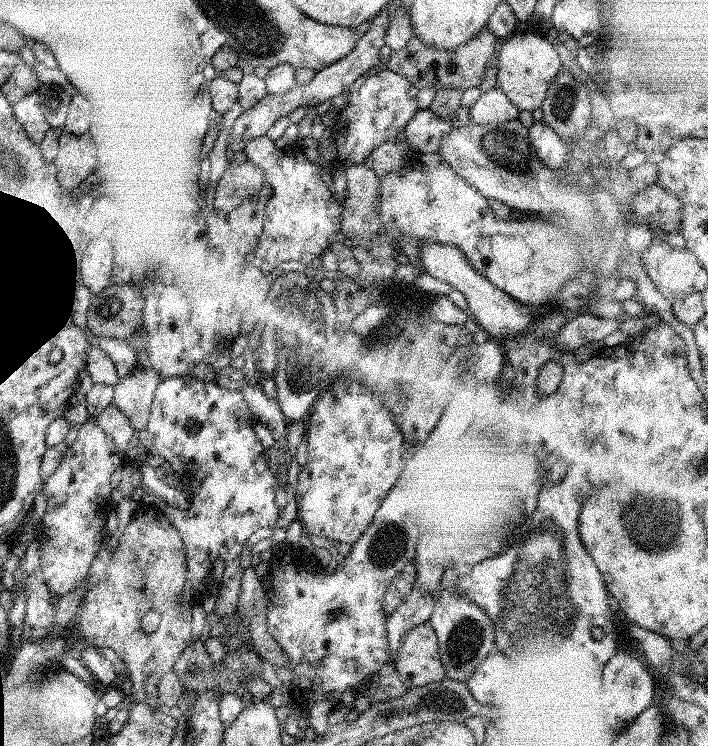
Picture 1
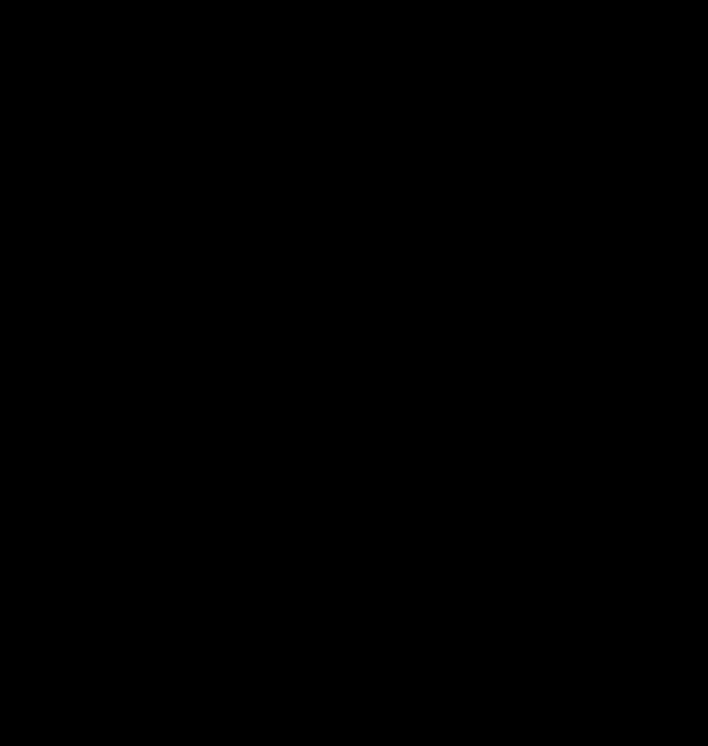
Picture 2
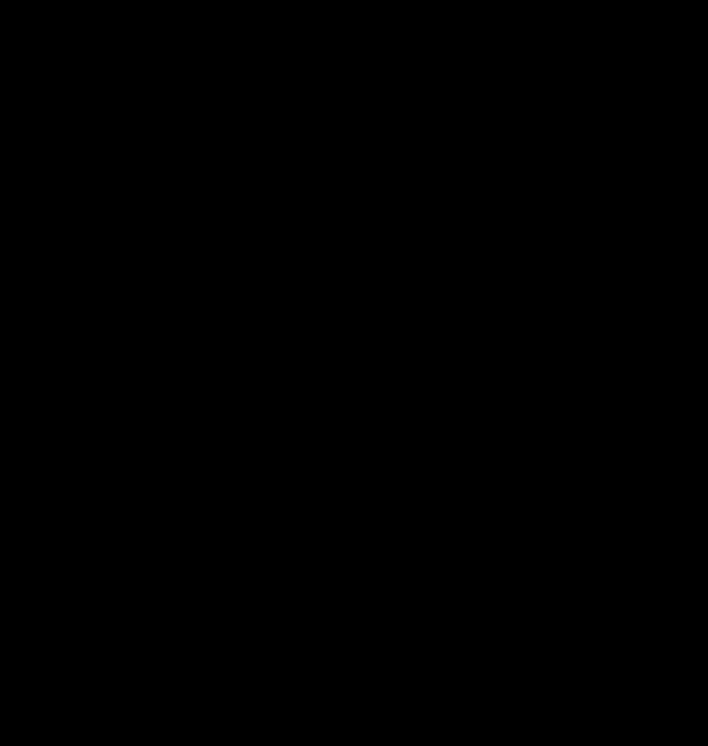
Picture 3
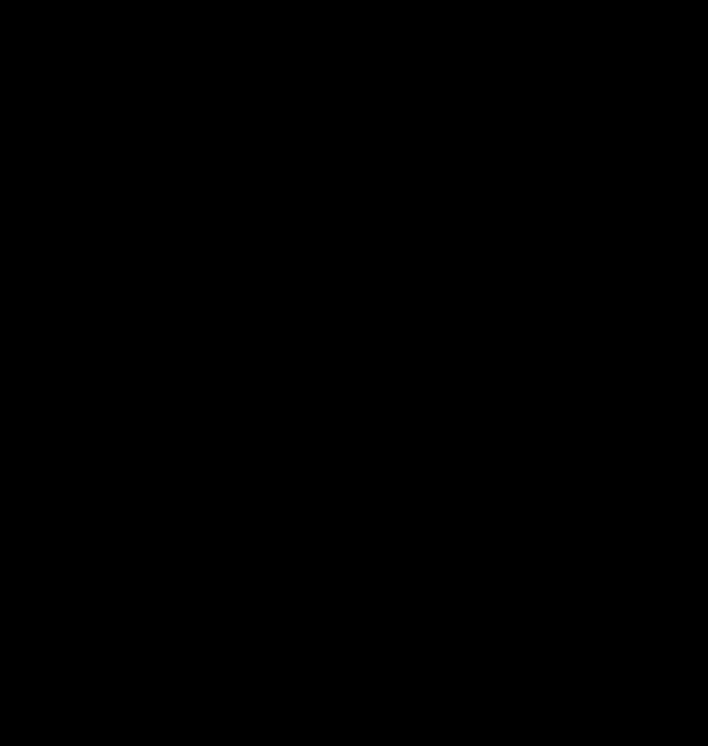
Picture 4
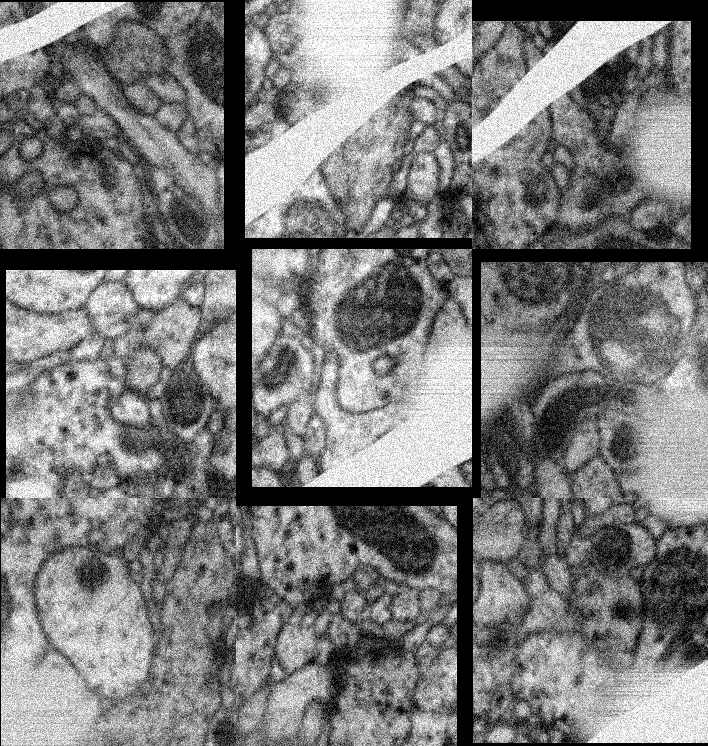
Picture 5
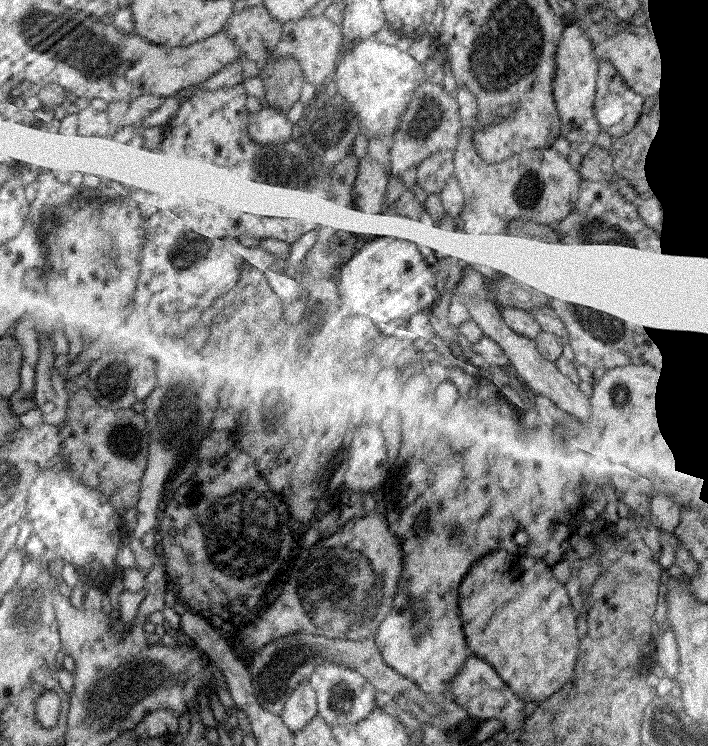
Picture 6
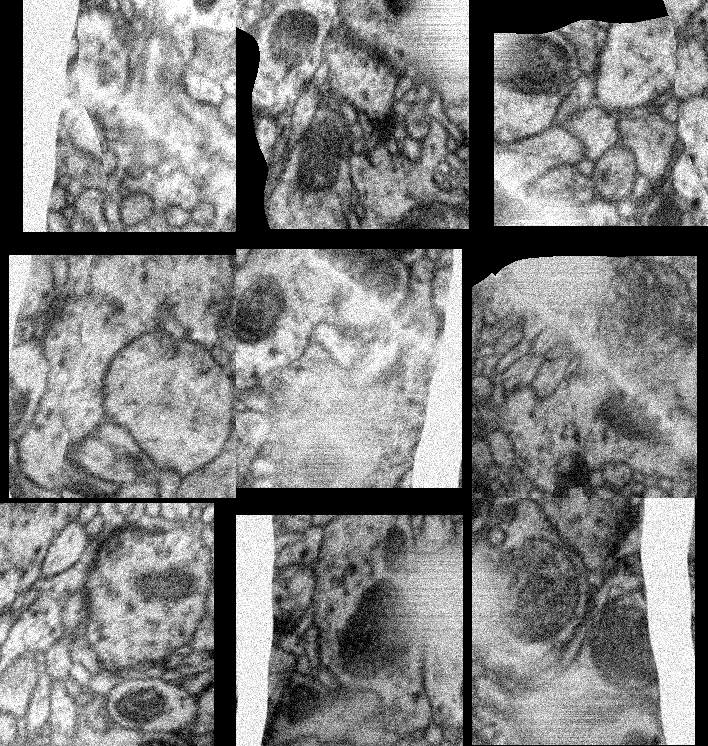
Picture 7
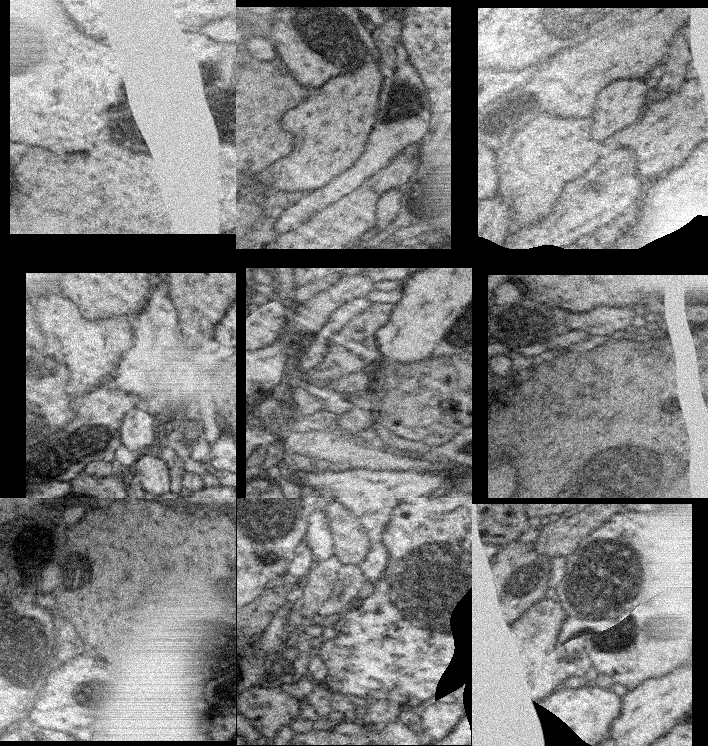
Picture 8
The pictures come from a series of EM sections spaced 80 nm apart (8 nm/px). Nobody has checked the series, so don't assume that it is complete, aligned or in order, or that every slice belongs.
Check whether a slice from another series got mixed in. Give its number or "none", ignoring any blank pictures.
8

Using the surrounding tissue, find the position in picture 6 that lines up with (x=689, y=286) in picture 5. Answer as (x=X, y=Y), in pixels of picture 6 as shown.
(x=396, y=533)

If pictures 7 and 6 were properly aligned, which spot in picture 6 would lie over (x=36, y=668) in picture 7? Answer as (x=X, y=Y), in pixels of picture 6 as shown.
(x=19, y=345)

